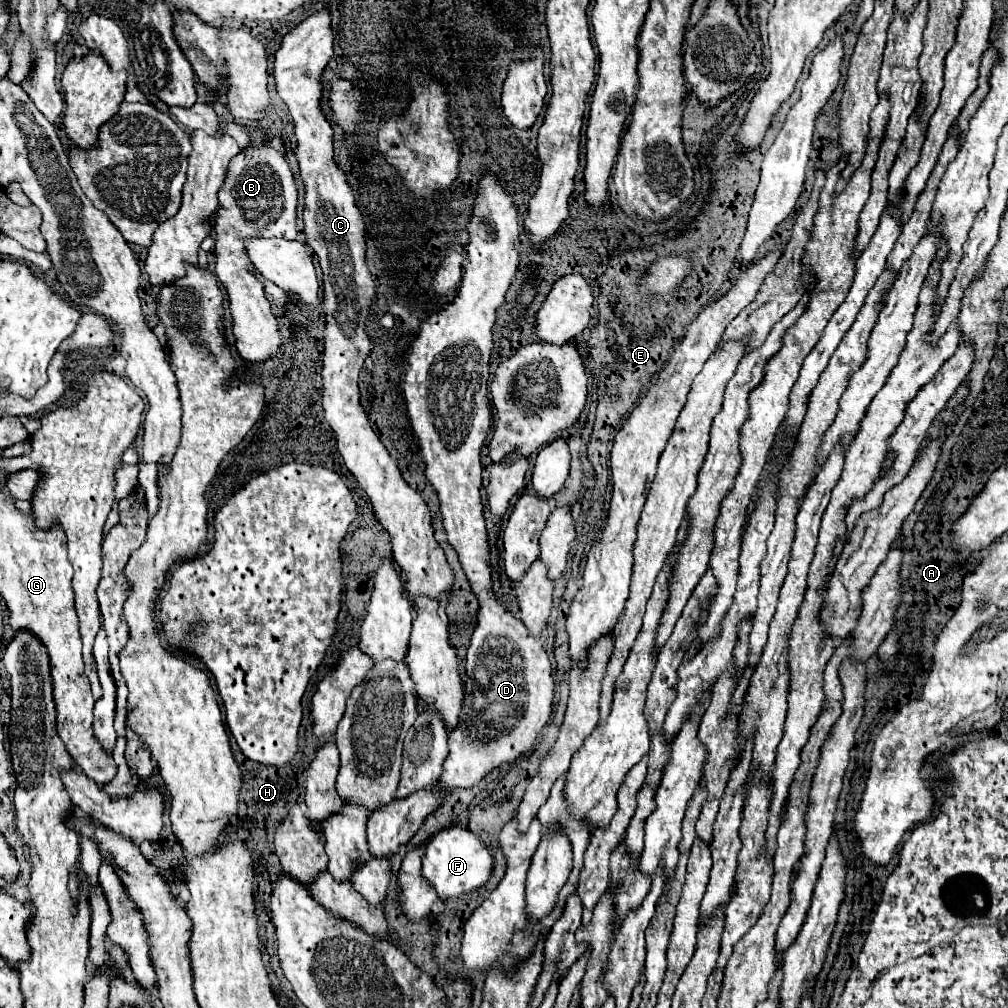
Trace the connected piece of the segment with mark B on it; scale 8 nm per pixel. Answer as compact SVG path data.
M247 127L247 131L253 135L253 147L231 159L227 181L219 191L215 217L215 273L229 293L237 353L247 363L263 363L277 355L281 347L281 333L277 317L273 315L271 303L265 295L265 285L255 277L255 265L247 255L245 239L297 239L297 185L281 151L271 143L265 143L265 133L257 127Z

